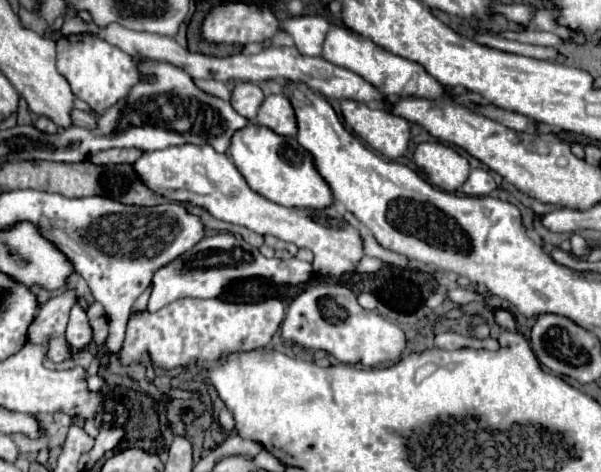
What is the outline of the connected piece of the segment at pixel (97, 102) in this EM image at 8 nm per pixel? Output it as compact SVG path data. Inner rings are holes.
M84 35L84 39L78 37L60 37L58 39L58 57L56 67L58 71L68 79L74 95L82 101L86 101L98 115L104 113L112 103L118 103L128 95L128 91L140 83L140 71L136 67L134 57L124 53L122 49L108 45L106 41Z

